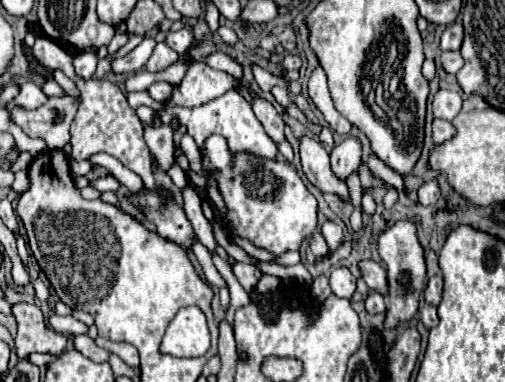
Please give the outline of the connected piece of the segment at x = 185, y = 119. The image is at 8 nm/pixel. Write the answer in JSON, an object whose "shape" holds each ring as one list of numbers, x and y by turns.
{"shape":[[228,90,226,94,222,94,220,98,214,98,212,102,206,102,202,106,196,108,174,108,174,112,170,112,170,106,164,104,164,112,158,114,158,118,168,124,172,116,178,116,180,124,188,128,188,134,196,140,196,144,200,146,204,142,204,138,208,138,210,134,222,134,228,140,228,146,238,152,252,152,256,156,264,156,264,158,274,158,278,154,278,146,270,140,270,136,264,132,260,120,254,116,252,106,236,92,236,90]]}

